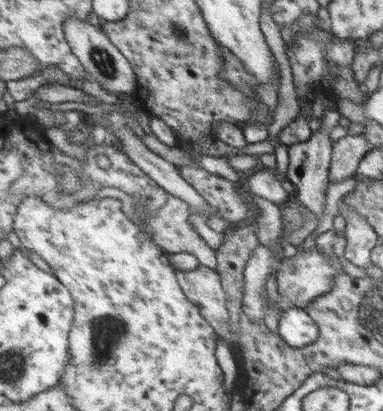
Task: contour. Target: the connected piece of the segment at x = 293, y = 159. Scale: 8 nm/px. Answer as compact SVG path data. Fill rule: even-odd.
M339 108L324 109L320 119L320 127L312 133L310 140L288 144L290 166L285 173L288 181L297 188L296 198L302 202L318 220L326 213L326 190L329 188L330 166L333 156L333 142L330 134L334 126L340 122L341 111Z

